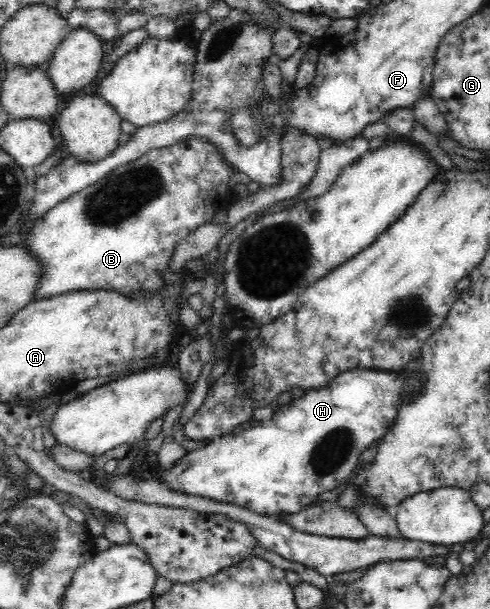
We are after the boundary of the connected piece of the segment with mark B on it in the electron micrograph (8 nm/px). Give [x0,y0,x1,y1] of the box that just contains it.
[18,136,239,302]

